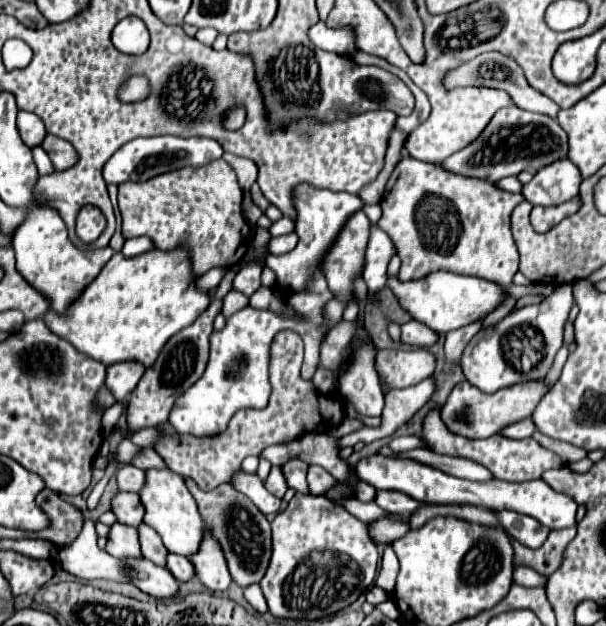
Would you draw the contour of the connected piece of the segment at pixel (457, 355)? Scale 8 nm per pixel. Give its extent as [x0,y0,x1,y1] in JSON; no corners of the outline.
[445,322,481,366]

